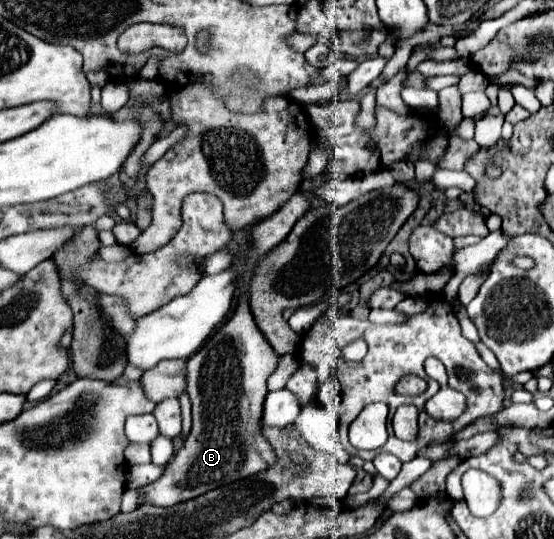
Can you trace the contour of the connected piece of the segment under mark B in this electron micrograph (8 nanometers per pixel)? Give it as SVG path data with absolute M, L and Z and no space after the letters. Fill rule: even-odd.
M239 297L233 315L187 361L187 393L193 405L193 427L163 475L141 489L143 503L173 507L211 489L265 471L275 463L271 445L261 435L261 411L267 377L277 369L279 355L269 349L253 321L247 297Z

